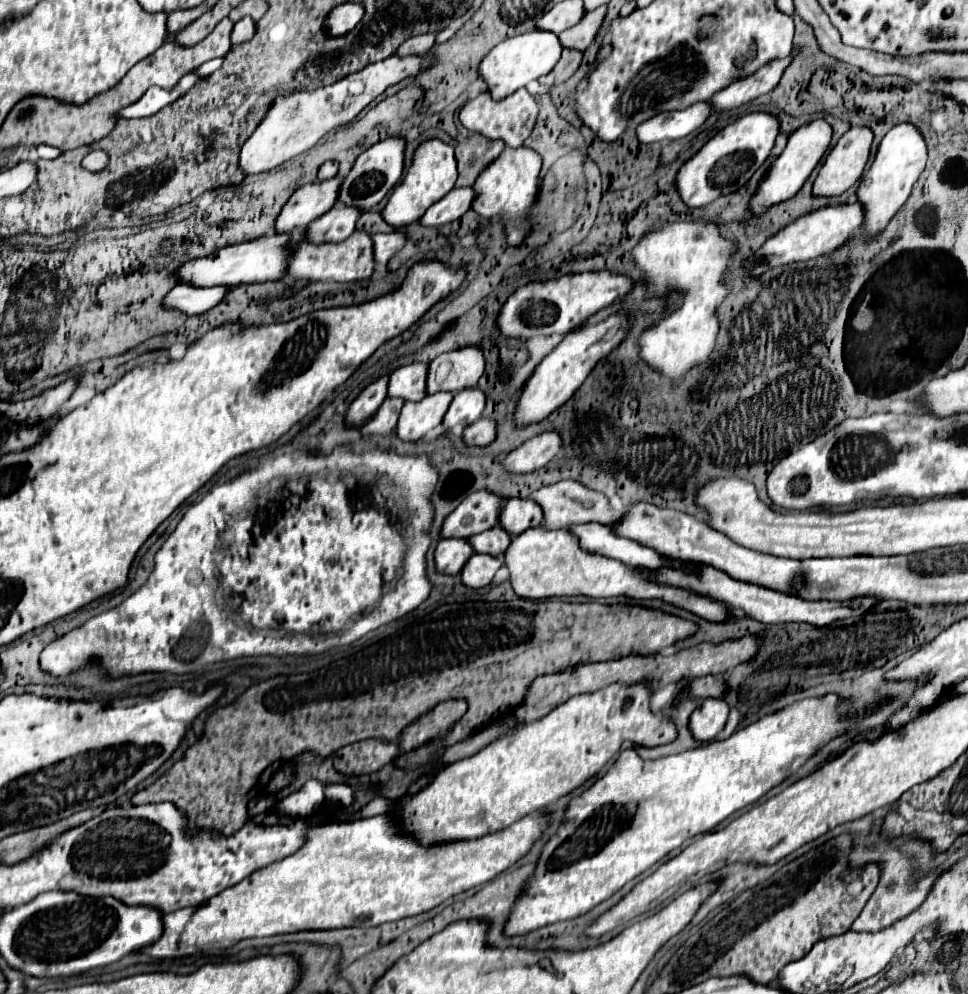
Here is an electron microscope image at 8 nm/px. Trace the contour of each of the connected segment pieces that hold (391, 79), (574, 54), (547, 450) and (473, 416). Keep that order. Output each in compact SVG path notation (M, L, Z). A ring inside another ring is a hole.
M390 56L382 62L368 64L356 74L350 74L336 84L306 92L296 90L290 94L280 94L274 98L270 108L266 110L262 122L256 126L256 130L250 134L250 138L244 142L240 152L240 170L244 174L260 174L268 172L286 160L310 150L324 134L330 130L344 126L352 122L358 112L368 106L376 96L380 96L388 86L402 82L404 78L414 78L422 68L430 66L430 56Z
M564 48L560 62L552 68L552 72L548 72L546 76L540 78L540 84L556 86L556 84L566 82L566 80L578 70L578 66L580 66L580 62L582 62L582 56L584 56L582 50L576 50L576 48Z
M544 432L522 446L514 448L500 464L514 474L528 474L538 468L544 468L560 452L560 436L556 432Z
M468 388L464 392L458 392L442 420L442 426L446 430L452 430L458 424L462 424L462 426L474 424L482 416L484 402L486 402L486 398L478 388Z

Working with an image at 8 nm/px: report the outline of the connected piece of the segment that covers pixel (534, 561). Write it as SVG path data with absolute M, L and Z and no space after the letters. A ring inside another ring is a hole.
M528 528L526 532L512 536L510 546L504 552L504 566L510 570L510 582L518 596L528 600L544 600L552 596L590 596L590 598L610 598L610 596L632 596L636 600L662 598L664 602L676 604L684 610L690 610L706 620L724 620L728 608L712 598L692 594L686 590L676 590L670 586L660 586L630 566L610 560L600 554L586 552L578 546L578 540L570 532L544 532L544 528Z

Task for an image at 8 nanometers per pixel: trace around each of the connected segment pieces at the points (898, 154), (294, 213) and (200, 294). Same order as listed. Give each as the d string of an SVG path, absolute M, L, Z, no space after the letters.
M910 122L896 124L882 138L878 152L876 152L876 158L874 158L868 174L862 178L860 188L858 188L860 202L866 208L866 222L864 222L864 236L866 238L872 238L880 230L884 230L888 220L902 208L902 204L906 202L906 198L912 192L914 182L918 180L918 176L922 174L922 170L926 166L926 158L928 158L928 148L926 148L924 136Z
M332 178L300 186L278 214L274 222L274 232L286 234L292 230L302 230L312 220L328 212L336 202L336 188L340 188L340 180L342 178Z
M176 284L172 292L168 292L162 300L162 306L168 310L178 310L188 316L202 314L216 306L224 296L228 288L192 288L188 284Z

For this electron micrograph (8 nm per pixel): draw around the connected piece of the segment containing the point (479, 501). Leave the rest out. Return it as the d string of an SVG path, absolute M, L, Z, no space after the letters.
M480 490L472 492L466 500L460 502L456 510L452 510L440 530L440 538L468 538L472 534L484 532L498 522L498 514L502 508L502 498Z

